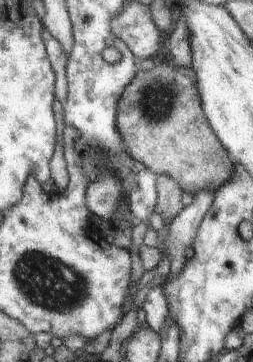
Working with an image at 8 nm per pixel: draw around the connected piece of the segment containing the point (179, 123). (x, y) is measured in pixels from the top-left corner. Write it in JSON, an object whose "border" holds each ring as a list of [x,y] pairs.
{"border":[[[162,63],[151,70],[141,70],[136,74],[118,103],[118,130],[133,159],[144,163],[156,174],[168,174],[178,182],[184,192],[192,195],[200,190],[217,189],[218,186],[226,185],[235,172],[234,162],[203,111],[194,67],[181,68]]]}

